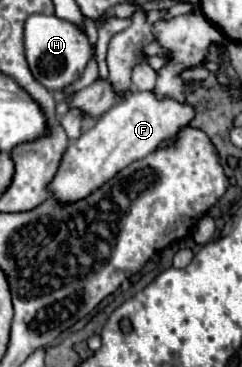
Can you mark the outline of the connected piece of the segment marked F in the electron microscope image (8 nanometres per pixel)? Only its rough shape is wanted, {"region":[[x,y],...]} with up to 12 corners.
{"region":[[129,93],[71,141],[47,191],[77,203],[193,119]]}

